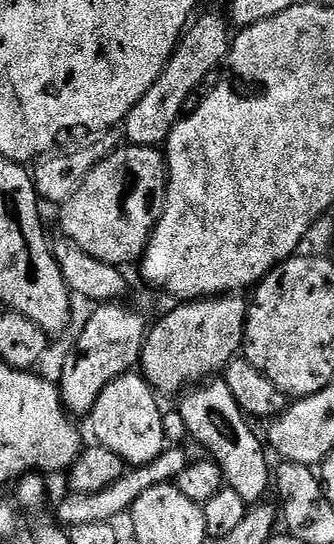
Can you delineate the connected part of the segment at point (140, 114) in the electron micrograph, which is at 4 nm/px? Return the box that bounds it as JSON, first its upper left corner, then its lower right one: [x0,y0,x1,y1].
[122,16,230,148]

